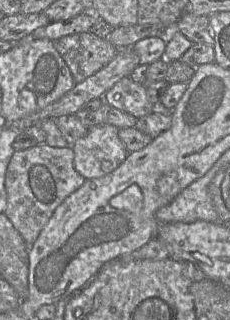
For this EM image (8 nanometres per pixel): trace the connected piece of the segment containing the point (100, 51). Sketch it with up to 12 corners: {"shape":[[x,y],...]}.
{"shape":[[92,32],[54,46],[75,83],[105,67],[120,50]]}

